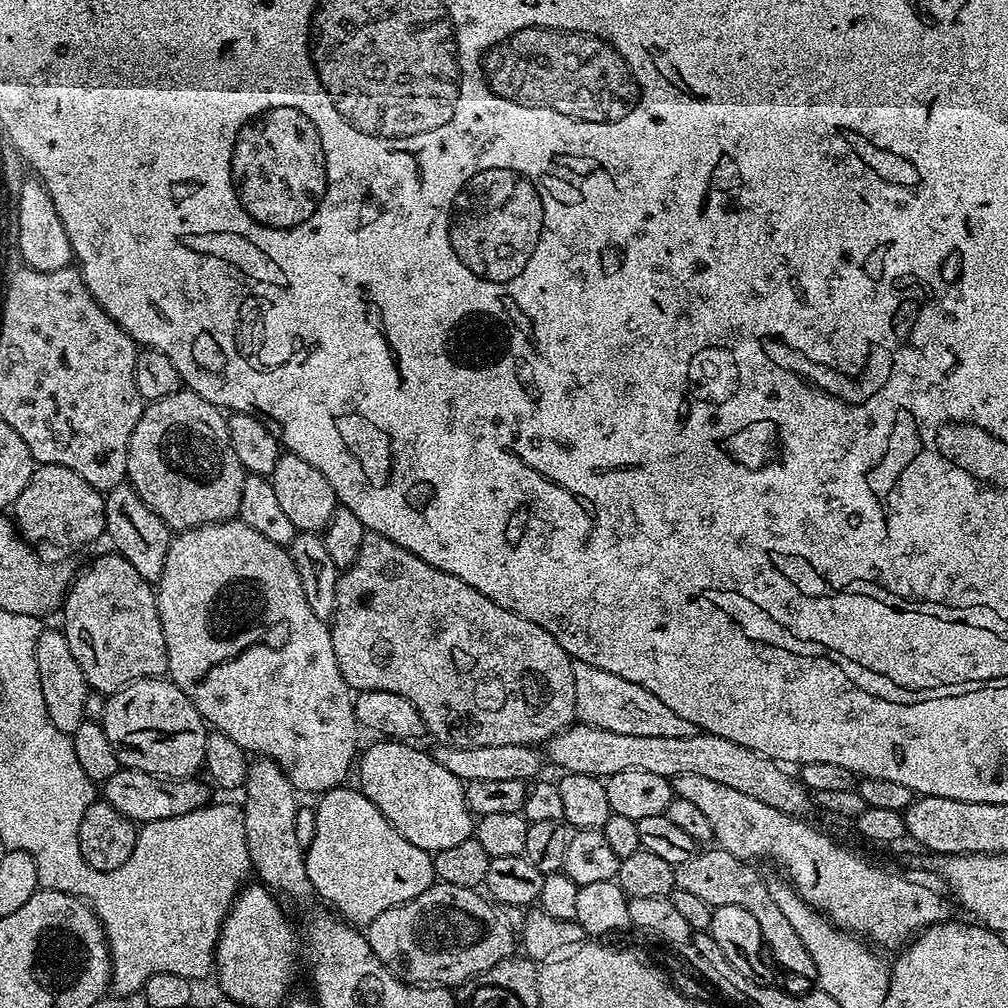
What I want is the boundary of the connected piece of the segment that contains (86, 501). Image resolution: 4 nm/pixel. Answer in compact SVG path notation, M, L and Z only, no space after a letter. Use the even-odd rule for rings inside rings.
M41 464L32 472L30 482L26 482L26 490L18 494L10 512L25 540L41 540L44 544L57 544L60 548L80 548L105 535L104 498L105 493L90 486L90 482L82 478L82 474L66 470L66 466Z

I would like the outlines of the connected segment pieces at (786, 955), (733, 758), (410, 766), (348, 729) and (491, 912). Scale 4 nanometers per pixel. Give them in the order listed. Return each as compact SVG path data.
M712 846L709 852L697 851L694 858L675 865L676 888L708 904L709 909L718 906L742 906L745 910L750 910L750 914L758 918L758 926L764 935L764 948L770 956L770 951L772 951L771 959L796 976L815 977L814 960L810 958L806 946L802 946L802 938L798 938L794 926L790 926L790 921L784 917L782 909L776 905L774 898L770 898L767 879L763 875L760 877L752 868L755 867L749 861L740 860L734 854L727 852L725 848Z
M573 722L561 732L554 733L546 742L547 748L547 763L549 760L557 764L561 768L559 771L564 774L573 772L601 778L628 770L644 770L667 778L678 774L698 774L701 778L722 782L722 786L731 786L742 794L750 794L750 798L758 798L758 802L766 802L766 806L774 806L774 810L782 810L782 814L787 816L804 818L814 808L813 793L793 773L791 776L787 767L718 734L699 731L696 736L686 738L646 737L616 734L611 730Z
M383 738L363 749L358 760L358 787L393 826L422 850L438 853L458 842L466 842L474 832L474 817L468 808L465 781L458 779L446 766L436 761L435 755L419 752L408 742Z
M239 518L188 528L173 535L170 550L166 550L166 566L154 591L158 618L162 622L162 634L166 638L168 676L173 684L180 687L182 694L190 698L190 702L196 707L205 724L215 731L226 734L226 738L238 742L238 746L242 746L245 752L276 761L276 765L286 774L286 778L290 778L292 787L297 793L323 794L332 788L341 787L347 781L344 779L347 778L348 771L351 768L353 771L358 760L358 748L356 752L358 725L354 714L354 692L349 688L346 678L342 678L342 670L338 670L331 627L320 620L306 602L306 590L302 590L302 578L298 578L298 570L292 561L291 551L285 545L270 542L270 538L258 534L258 530L250 530L250 526L243 524Z
M439 882L423 891L418 898L383 911L367 925L365 936L371 949L389 972L409 984L455 988L470 978L475 979L495 963L513 955L516 938L497 909L475 889L450 886Z

